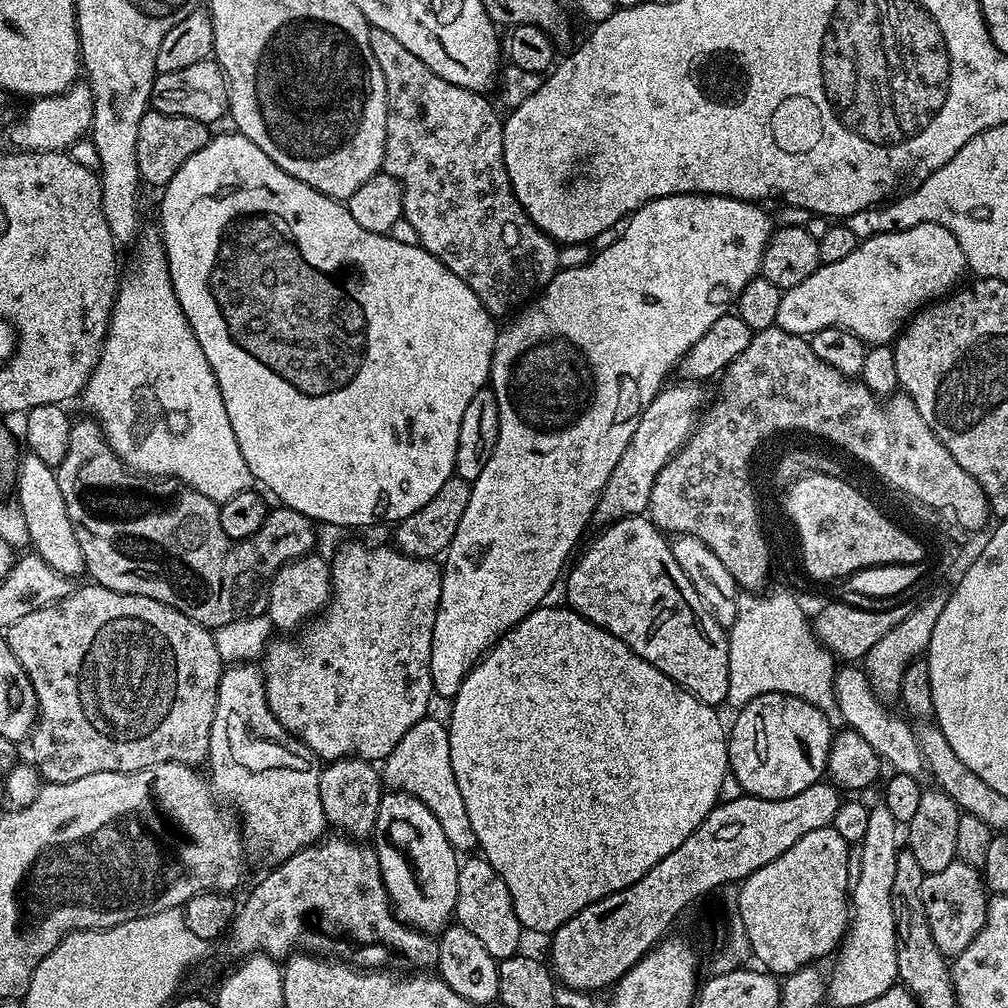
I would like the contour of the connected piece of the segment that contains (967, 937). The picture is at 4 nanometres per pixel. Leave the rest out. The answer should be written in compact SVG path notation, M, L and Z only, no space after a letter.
M953 860L946 870L938 870L925 875L922 882L922 902L926 906L926 914L930 922L930 934L934 934L934 946L945 958L954 958L978 938L978 930L986 922L989 889L986 887L981 869L963 864L961 860Z

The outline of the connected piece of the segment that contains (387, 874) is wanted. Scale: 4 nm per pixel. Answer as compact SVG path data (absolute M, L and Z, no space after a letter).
M388 790L381 795L376 828L372 831L382 882L398 919L420 932L439 934L449 927L456 911L461 861L450 846L438 818L418 798Z

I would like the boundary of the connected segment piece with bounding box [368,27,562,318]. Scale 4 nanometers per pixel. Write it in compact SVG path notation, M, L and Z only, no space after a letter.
M369 27L368 33L370 51L378 66L382 66L388 95L383 171L400 181L404 191L403 219L414 226L420 247L438 258L446 270L458 274L478 294L490 315L501 318L507 312L515 313L556 277L562 267L561 249L556 241L534 226L514 194L504 161L504 120L496 113L497 105L492 105L485 93L466 90L454 86L454 82L446 82L446 78L438 78L422 58L410 54L386 30Z

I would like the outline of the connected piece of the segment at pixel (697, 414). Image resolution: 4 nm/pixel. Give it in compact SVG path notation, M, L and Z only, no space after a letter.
M687 378L679 382L681 384L669 383L661 388L660 393L645 406L638 422L638 430L634 430L634 438L630 438L630 446L626 446L622 458L618 458L618 466L614 466L614 471L598 498L592 515L593 525L607 526L627 516L647 513L650 490L654 490L654 482L662 466L672 461L672 455L691 438L706 408L703 383Z

